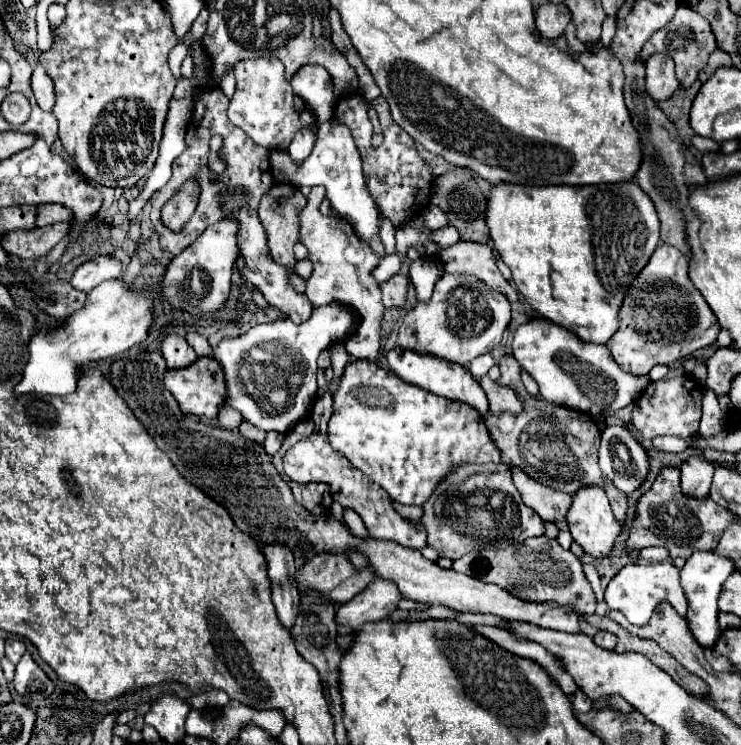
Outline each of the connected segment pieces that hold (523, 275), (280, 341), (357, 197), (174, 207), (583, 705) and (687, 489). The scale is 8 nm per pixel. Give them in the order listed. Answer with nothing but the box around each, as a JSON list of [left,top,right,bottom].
[[486,181,660,343],[214,303,356,433],[270,119,384,255],[162,181,198,231],[572,689,592,713],[680,457,714,499]]

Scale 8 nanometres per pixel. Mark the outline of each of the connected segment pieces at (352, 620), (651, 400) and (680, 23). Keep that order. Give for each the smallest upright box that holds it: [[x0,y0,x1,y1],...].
[[334,579,400,631],[630,375,702,439],[638,5,716,89]]

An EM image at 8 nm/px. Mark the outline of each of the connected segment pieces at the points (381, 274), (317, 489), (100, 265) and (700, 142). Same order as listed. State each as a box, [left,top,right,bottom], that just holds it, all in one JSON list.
[[374,255,400,281],[288,481,332,515],[70,255,122,293],[692,135,720,153]]

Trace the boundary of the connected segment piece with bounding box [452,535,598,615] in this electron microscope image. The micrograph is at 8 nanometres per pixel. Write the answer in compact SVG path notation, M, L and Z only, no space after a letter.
M546 535L530 537L502 551L466 553L458 561L454 561L452 569L456 569L458 573L466 573L470 577L478 577L484 583L496 583L498 587L506 589L518 599L540 601L540 603L552 601L574 609L578 615L592 615L598 603L592 587L588 585L582 573L580 559L572 551L562 549L558 539L550 539Z

